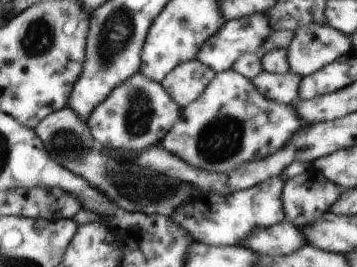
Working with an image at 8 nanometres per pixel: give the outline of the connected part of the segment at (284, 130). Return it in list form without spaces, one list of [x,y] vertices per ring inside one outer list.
[[[227,69],[214,73],[203,92],[184,106],[183,114],[159,145],[193,168],[225,175],[240,164],[263,160],[277,152],[305,126],[293,106],[261,96],[249,79]]]

